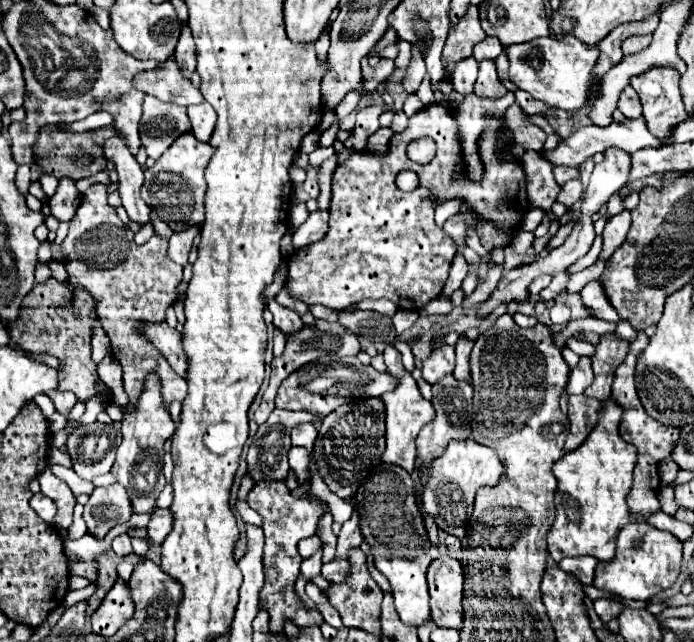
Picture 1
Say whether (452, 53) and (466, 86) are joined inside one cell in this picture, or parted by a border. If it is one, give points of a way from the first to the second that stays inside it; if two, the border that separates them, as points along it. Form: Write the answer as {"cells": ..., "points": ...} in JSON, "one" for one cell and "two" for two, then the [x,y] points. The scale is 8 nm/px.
{"cells":"two","points":[[451,79],[452,74],[454,73],[456,62],[459,62],[464,58],[469,58],[470,56],[472,56]]}

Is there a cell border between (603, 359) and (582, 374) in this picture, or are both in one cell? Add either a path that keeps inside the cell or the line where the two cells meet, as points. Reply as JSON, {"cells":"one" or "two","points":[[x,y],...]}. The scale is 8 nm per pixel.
{"cells":"two","points":[[585,395],[585,391],[594,383],[594,373],[591,365],[591,358]]}

